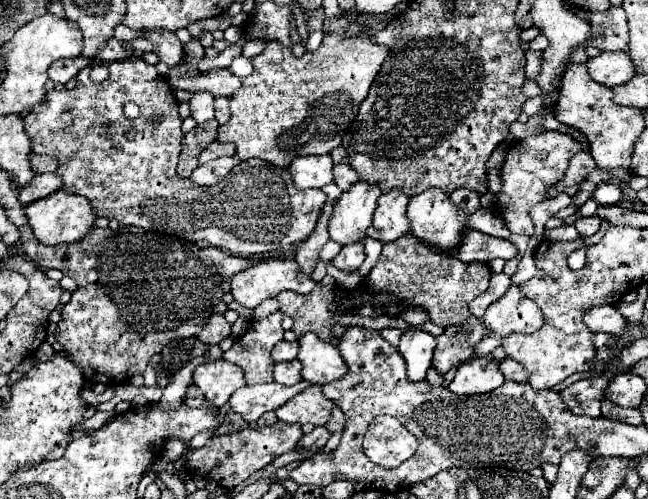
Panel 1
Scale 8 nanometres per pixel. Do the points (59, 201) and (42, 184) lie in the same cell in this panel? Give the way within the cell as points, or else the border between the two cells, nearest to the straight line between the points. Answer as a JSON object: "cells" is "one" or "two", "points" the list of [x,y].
{"cells":"two","points":[[25,207],[62,189]]}

